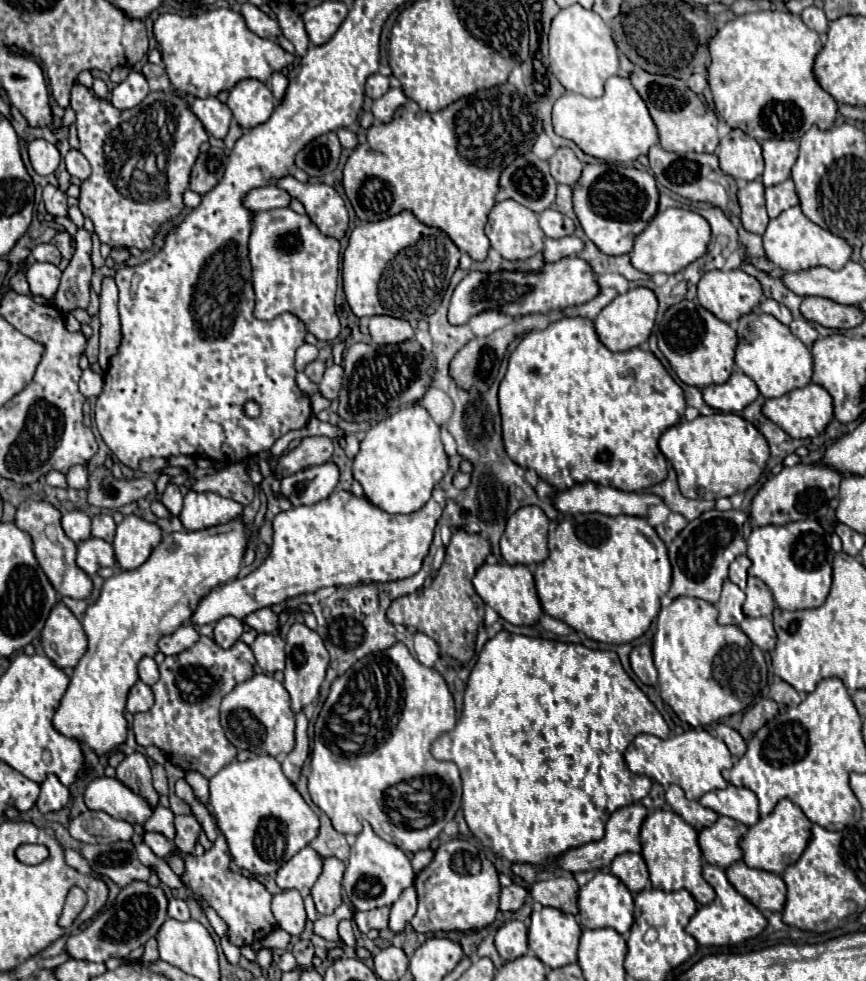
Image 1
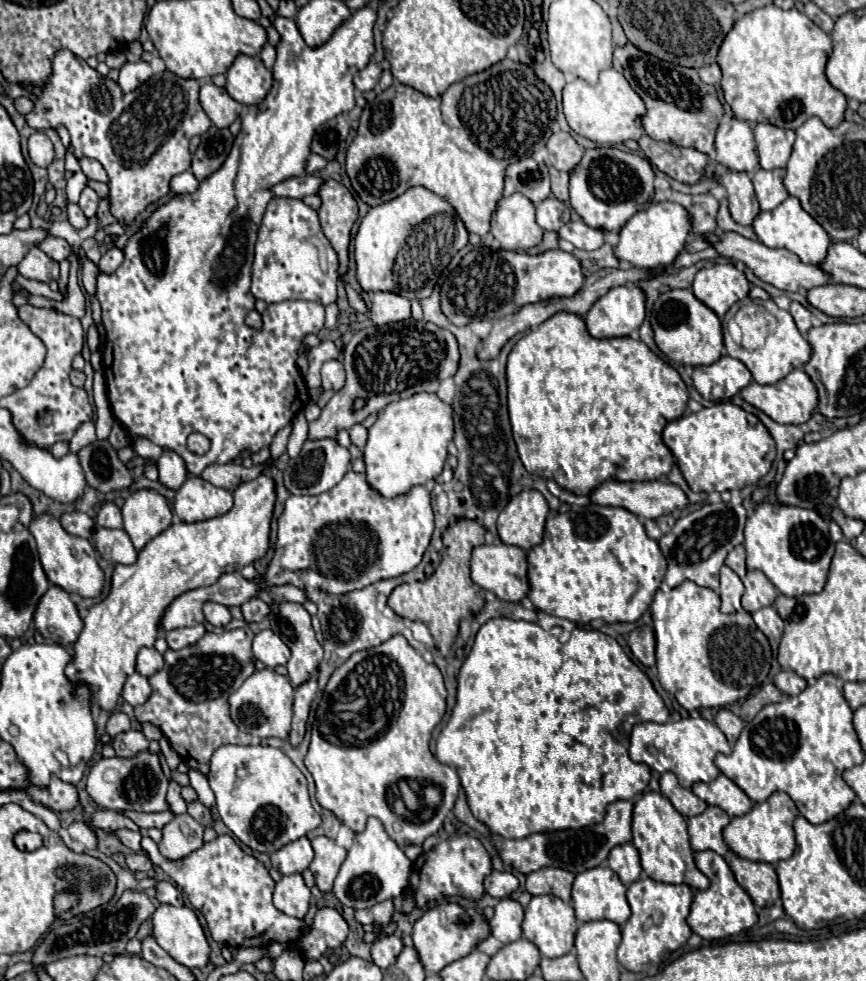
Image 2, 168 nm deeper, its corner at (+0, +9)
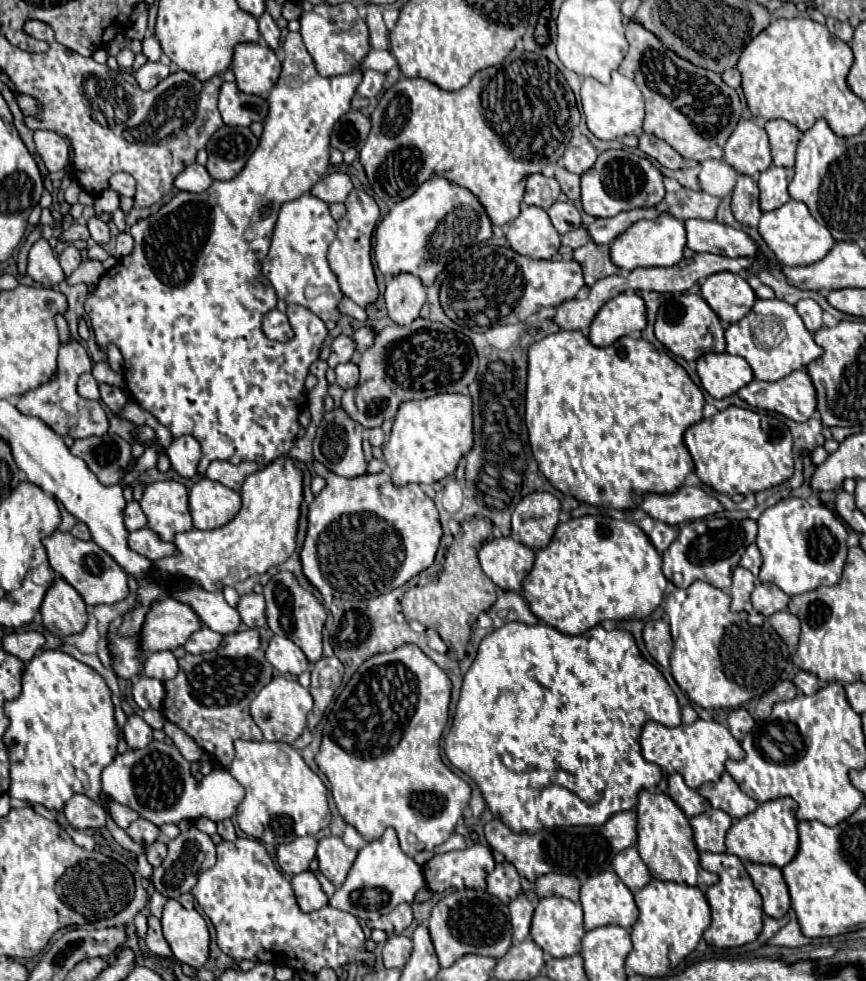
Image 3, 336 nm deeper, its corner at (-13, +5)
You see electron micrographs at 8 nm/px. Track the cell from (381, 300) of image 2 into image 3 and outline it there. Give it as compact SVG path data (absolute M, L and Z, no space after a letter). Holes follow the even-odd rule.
M401 273L401 277L391 277L385 289L385 303L391 321L397 325L409 325L419 317L419 311L425 297L425 287L417 277L409 277L409 273Z

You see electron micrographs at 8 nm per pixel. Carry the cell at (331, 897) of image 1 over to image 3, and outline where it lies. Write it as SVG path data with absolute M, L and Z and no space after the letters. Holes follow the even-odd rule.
M325 837L319 841L317 847L317 861L321 873L333 881L335 887L341 887L353 861L357 857L357 851L349 849L341 837Z

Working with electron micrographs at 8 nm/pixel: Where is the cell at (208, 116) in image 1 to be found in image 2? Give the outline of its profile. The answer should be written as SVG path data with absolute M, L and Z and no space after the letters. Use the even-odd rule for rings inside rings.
M214 83L202 85L200 103L216 127L230 127L230 123L240 115L244 107L238 101L234 101L224 87L216 87Z

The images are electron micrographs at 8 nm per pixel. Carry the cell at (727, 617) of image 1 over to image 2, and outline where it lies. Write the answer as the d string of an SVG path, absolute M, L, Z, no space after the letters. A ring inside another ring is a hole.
M722 567L720 569L720 597L722 597L722 613L734 613L740 611L740 597L744 593L744 585L740 581L740 577L730 569L730 567Z

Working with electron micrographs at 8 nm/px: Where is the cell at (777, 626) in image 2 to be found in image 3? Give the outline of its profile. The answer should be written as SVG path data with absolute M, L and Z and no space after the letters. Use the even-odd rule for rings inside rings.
M779 611L769 617L769 623L779 633L779 637L789 645L789 649L797 647L799 641L799 621L789 611Z

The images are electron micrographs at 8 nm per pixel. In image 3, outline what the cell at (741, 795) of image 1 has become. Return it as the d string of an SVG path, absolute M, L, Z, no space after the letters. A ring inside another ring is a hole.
M723 773L717 783L705 783L699 793L713 805L713 809L723 809L733 819L741 819L757 809L757 801L745 795L729 773Z

